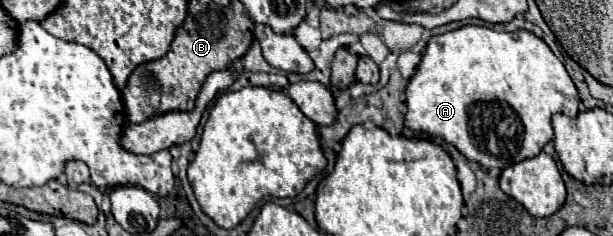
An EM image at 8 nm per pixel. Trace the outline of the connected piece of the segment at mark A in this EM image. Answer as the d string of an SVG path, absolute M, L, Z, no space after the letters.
M465 25L461 29L431 37L419 69L409 79L405 93L405 127L443 137L467 159L477 161L485 169L505 169L507 165L539 155L543 145L553 139L551 117L555 113L575 117L581 103L577 87L571 81L567 69L543 39L531 31L509 33L479 25Z

